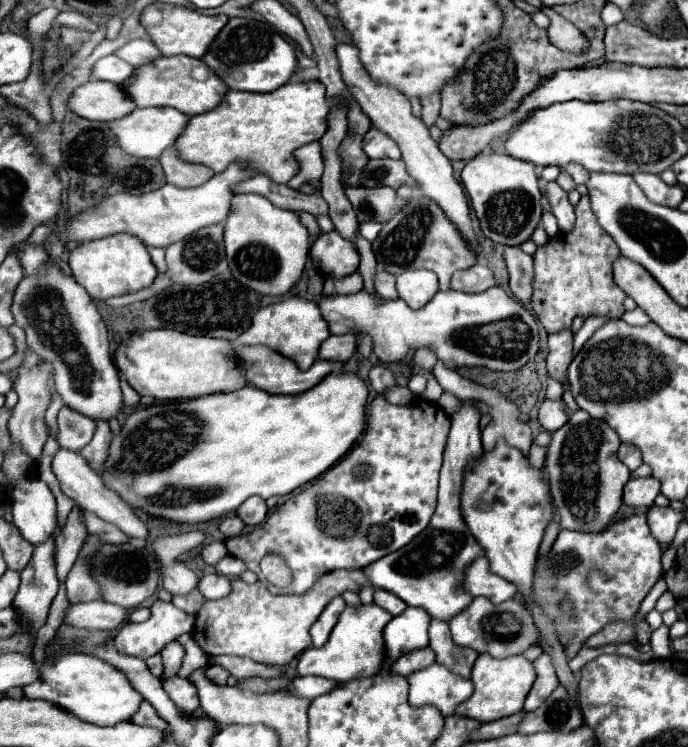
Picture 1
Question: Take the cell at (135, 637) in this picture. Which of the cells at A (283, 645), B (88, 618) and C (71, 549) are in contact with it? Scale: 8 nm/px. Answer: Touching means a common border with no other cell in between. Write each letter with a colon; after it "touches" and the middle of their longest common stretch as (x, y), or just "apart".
A: touches (193, 624)
B: touches (121, 625)
C: apart

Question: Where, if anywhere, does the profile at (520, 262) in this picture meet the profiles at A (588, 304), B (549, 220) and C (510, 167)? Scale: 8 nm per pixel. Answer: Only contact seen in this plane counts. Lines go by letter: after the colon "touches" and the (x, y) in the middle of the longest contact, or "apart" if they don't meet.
A: touches (533, 281)
B: apart
C: touches (511, 245)

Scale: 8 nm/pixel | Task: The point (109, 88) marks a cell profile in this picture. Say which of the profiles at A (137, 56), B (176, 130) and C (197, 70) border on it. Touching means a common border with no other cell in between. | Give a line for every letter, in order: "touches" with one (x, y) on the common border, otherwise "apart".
A: apart
B: touches (123, 116)
C: touches (129, 96)

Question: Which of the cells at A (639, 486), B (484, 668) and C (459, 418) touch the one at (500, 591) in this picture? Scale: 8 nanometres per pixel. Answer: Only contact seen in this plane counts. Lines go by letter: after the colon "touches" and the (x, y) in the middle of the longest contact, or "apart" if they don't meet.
A: apart
B: apart
C: touches (463, 575)

